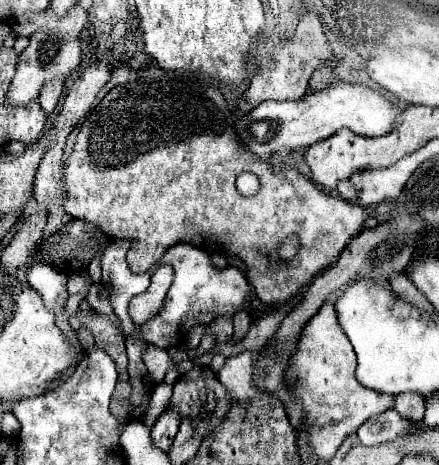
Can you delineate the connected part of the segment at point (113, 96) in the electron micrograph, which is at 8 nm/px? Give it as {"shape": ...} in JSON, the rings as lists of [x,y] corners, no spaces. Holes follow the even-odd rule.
{"shape":[[[144,76],[144,78],[134,78],[134,80],[128,80],[128,82],[124,82],[124,84],[118,84],[118,86],[114,86],[114,88],[112,88],[112,86],[108,86],[108,88],[106,88],[106,90],[104,90],[104,92],[102,92],[102,98],[100,98],[100,100],[96,100],[96,104],[94,104],[94,106],[92,106],[92,110],[90,110],[90,114],[88,114],[88,116],[86,116],[86,120],[84,120],[84,122],[82,122],[82,126],[80,126],[80,132],[78,132],[78,138],[76,138],[76,144],[74,144],[74,150],[72,150],[72,154],[70,154],[70,156],[68,156],[68,158],[66,158],[66,162],[64,162],[64,182],[66,182],[66,198],[64,198],[64,212],[66,212],[66,214],[70,214],[70,216],[72,216],[72,218],[78,218],[78,220],[86,220],[86,222],[92,222],[92,224],[94,224],[94,226],[98,226],[98,228],[100,228],[100,230],[102,230],[102,232],[104,232],[104,234],[106,234],[106,236],[108,236],[108,238],[114,238],[114,240],[136,240],[136,246],[132,246],[132,248],[130,248],[130,250],[128,250],[128,264],[130,264],[130,268],[132,268],[132,270],[134,270],[134,272],[144,272],[144,270],[150,270],[150,268],[152,268],[152,266],[154,266],[154,264],[156,264],[156,262],[158,262],[158,260],[160,260],[160,258],[162,258],[162,256],[164,256],[164,252],[166,252],[166,250],[168,250],[168,248],[170,248],[170,246],[174,246],[174,244],[180,244],[180,242],[186,242],[186,244],[192,244],[192,246],[198,246],[198,248],[202,248],[202,250],[206,250],[206,252],[212,252],[212,254],[230,254],[230,252],[236,252],[236,256],[238,256],[238,258],[242,258],[242,260],[244,260],[244,264],[246,264],[246,266],[248,266],[248,278],[249,278],[249,281],[250,281],[250,283],[251,283],[251,284],[252,284],[252,285],[253,285],[253,286],[254,286],[254,288],[255,288],[255,292],[256,292],[256,296],[258,296],[258,298],[260,298],[260,300],[262,300],[262,302],[266,302],[266,304],[284,304],[284,302],[286,302],[286,300],[290,300],[290,298],[294,298],[294,296],[296,296],[296,294],[298,294],[298,292],[300,292],[300,290],[302,290],[302,288],[304,288],[304,286],[308,286],[308,284],[310,284],[310,282],[312,282],[312,280],[314,280],[314,278],[316,278],[316,276],[318,276],[318,274],[320,274],[320,272],[322,272],[322,270],[324,270],[324,268],[328,268],[328,266],[332,266],[332,264],[334,264],[334,262],[336,262],[336,260],[338,260],[338,256],[340,256],[340,252],[342,252],[342,250],[344,250],[344,248],[346,248],[346,246],[348,246],[348,242],[350,242],[350,241],[351,241],[351,240],[352,240],[352,238],[354,238],[354,236],[356,236],[356,234],[358,234],[358,232],[360,232],[360,230],[362,230],[362,224],[364,224],[364,218],[366,218],[366,214],[364,214],[364,208],[362,208],[362,206],[356,206],[356,204],[350,204],[350,202],[346,202],[346,200],[342,200],[342,198],[338,198],[338,196],[336,196],[336,198],[334,198],[334,196],[330,196],[330,194],[326,194],[326,192],[324,192],[324,190],[320,190],[320,188],[318,188],[318,186],[316,186],[316,184],[314,184],[314,182],[312,182],[312,180],[308,180],[308,178],[304,178],[304,176],[302,176],[302,174],[300,174],[300,172],[298,172],[298,170],[296,170],[296,168],[292,168],[292,166],[288,166],[288,164],[280,164],[280,166],[276,166],[276,164],[274,164],[274,162],[272,162],[272,158],[258,158],[258,156],[254,156],[254,154],[252,154],[252,152],[248,152],[248,150],[246,150],[246,148],[244,148],[244,144],[242,144],[242,142],[240,142],[240,140],[238,140],[238,134],[236,134],[236,130],[234,130],[234,118],[232,118],[232,114],[230,114],[230,110],[228,110],[228,104],[226,104],[226,100],[224,100],[224,96],[222,96],[222,94],[220,94],[220,90],[218,90],[218,88],[216,88],[216,86],[206,86],[206,82],[200,82],[200,80],[192,80],[192,78],[190,78],[190,82],[188,82],[188,78],[184,78],[184,76],[180,76],[180,78],[162,78],[162,80],[158,80],[158,82],[152,82],[152,84],[150,84],[150,88],[148,88],[148,82],[146,82],[146,76]],[[172,96],[176,96],[176,98],[174,98],[174,100],[180,100],[180,102],[182,102],[182,100],[184,100],[184,104],[186,104],[186,106],[172,106]],[[160,104],[170,104],[170,106],[172,106],[172,112],[170,112],[170,116],[166,116],[166,114],[162,114],[162,110],[160,110]],[[242,172],[252,172],[252,174],[256,174],[256,176],[258,176],[258,180],[260,180],[260,190],[258,190],[258,192],[256,192],[256,194],[254,194],[254,196],[242,196],[242,194],[240,194],[240,192],[238,192],[238,190],[236,190],[236,178],[238,178],[238,176],[240,176],[240,174],[242,174]],[[293,236],[295,236],[295,237],[298,237],[298,238],[299,238],[299,241],[300,241],[300,244],[302,244],[302,246],[300,246],[300,252],[298,252],[298,254],[296,254],[296,256],[295,256],[295,257],[294,257],[294,258],[293,258],[293,259],[292,259],[292,260],[290,260],[290,261],[284,261],[284,260],[280,260],[280,258],[278,258],[278,256],[276,256],[276,248],[278,248],[278,242],[280,242],[280,240],[286,240],[286,238],[289,238],[289,237],[293,237]]]}

